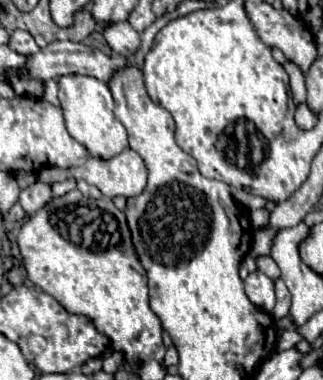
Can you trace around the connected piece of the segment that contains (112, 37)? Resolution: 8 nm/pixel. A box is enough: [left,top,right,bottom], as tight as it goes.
[102,21,140,57]

